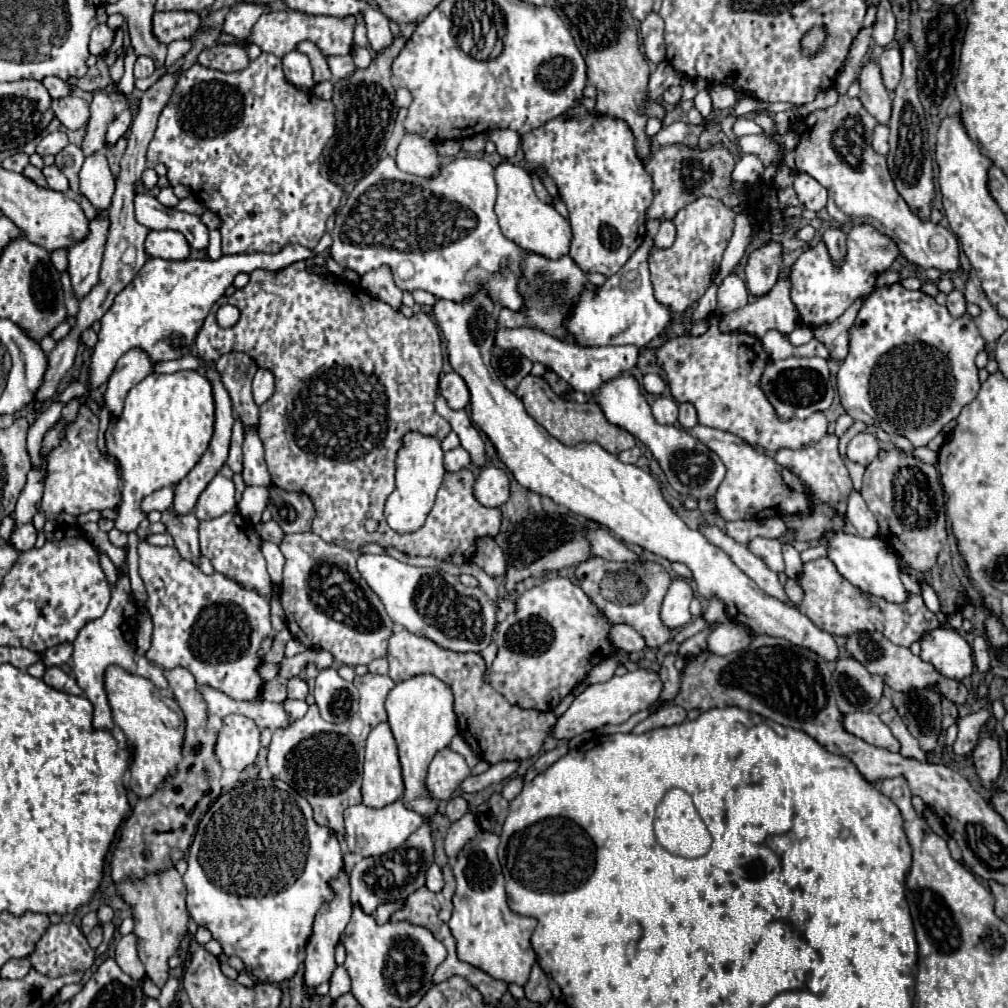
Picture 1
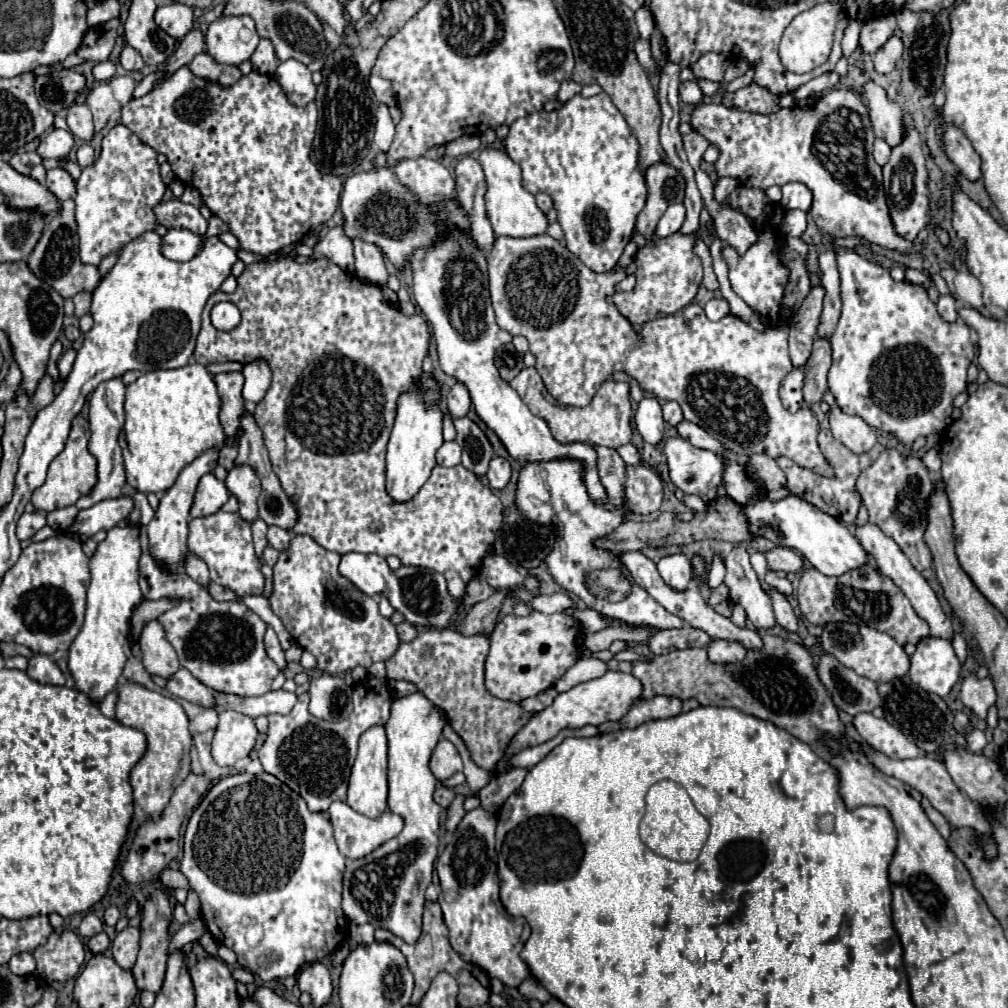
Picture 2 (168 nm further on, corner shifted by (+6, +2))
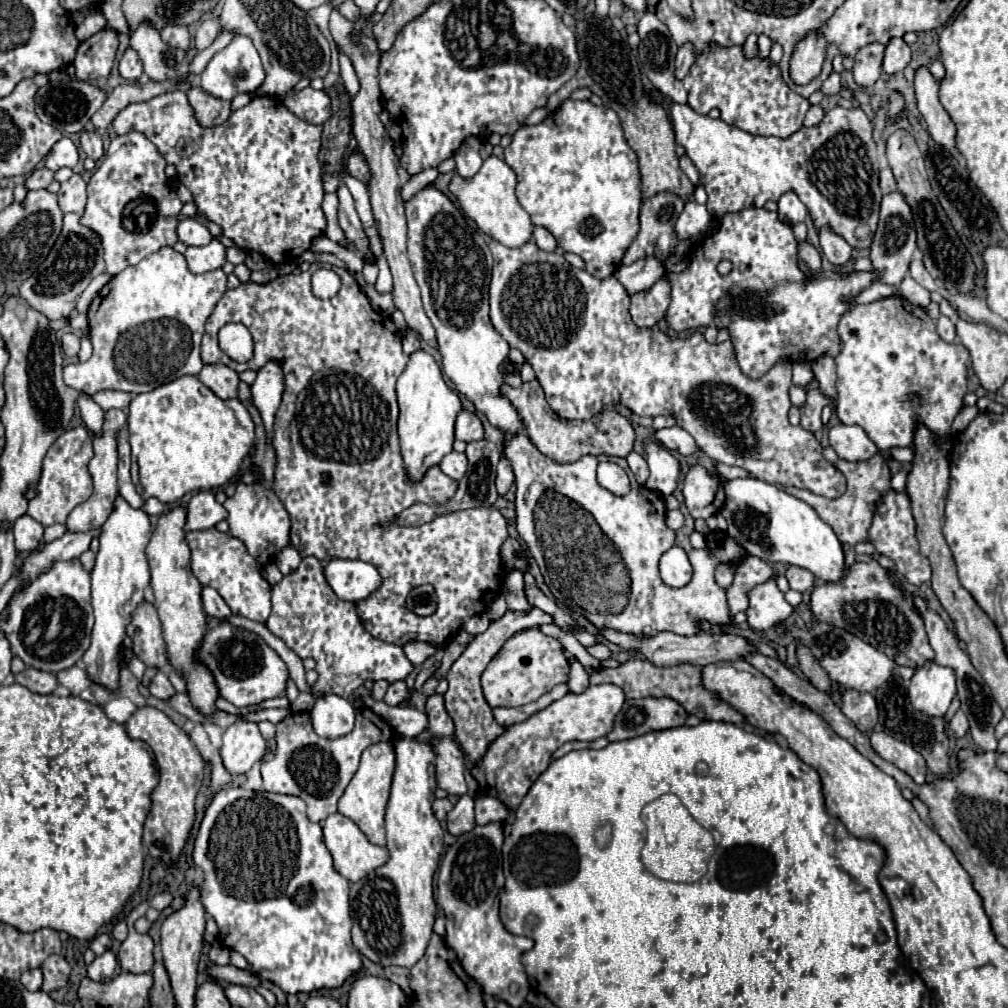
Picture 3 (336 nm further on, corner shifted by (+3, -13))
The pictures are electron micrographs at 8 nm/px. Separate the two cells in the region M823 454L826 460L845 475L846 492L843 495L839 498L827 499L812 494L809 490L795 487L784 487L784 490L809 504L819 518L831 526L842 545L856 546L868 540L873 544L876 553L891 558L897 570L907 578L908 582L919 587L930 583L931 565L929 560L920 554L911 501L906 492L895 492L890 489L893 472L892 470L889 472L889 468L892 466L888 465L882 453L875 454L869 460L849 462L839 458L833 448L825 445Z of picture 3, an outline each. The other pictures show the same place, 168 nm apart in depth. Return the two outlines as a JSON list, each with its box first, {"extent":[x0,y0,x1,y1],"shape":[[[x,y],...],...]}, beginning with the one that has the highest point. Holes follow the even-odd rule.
[{"extent":[784,445,893,546],"shape":[[[827,445],[823,449],[823,454],[826,460],[831,462],[835,468],[838,468],[845,475],[846,492],[843,495],[839,498],[827,499],[824,496],[812,494],[809,490],[797,489],[795,487],[784,487],[784,490],[793,494],[795,498],[799,498],[799,500],[809,504],[817,512],[819,518],[831,526],[842,545],[856,546],[860,542],[866,542],[874,518],[875,507],[890,491],[890,480],[893,472],[892,470],[889,472],[889,468],[892,468],[892,466],[891,464],[888,465],[886,458],[883,457],[881,452],[869,458],[869,460],[861,462],[842,460],[842,458],[837,456],[835,450]]]},{"extent":[868,489,931,587],"shape":[[[890,489],[888,494],[877,503],[868,533],[868,541],[873,544],[876,553],[891,558],[897,570],[907,578],[908,582],[919,587],[922,584],[930,583],[931,565],[929,560],[920,554],[911,501],[906,492],[895,492]]]}]

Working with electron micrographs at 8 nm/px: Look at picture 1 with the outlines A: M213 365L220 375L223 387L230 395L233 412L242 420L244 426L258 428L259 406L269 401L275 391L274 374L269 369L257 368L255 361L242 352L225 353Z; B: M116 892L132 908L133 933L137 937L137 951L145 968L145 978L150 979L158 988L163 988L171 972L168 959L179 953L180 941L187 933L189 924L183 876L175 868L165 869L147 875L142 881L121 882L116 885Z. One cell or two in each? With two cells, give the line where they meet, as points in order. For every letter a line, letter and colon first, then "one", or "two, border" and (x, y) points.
A: two, border (257, 368), (250, 388), (253, 400), (259, 405)
B: one

